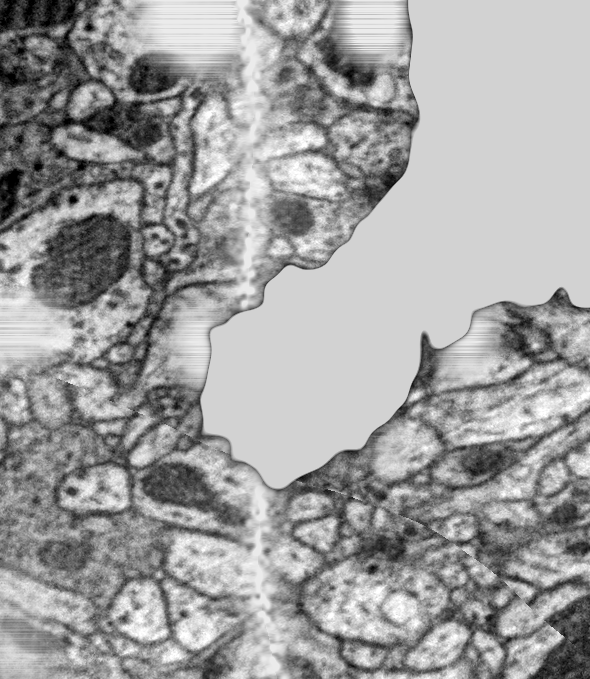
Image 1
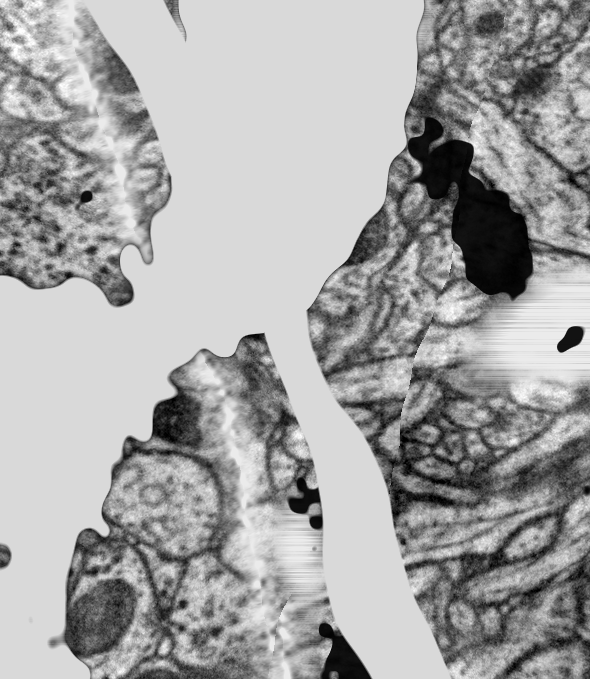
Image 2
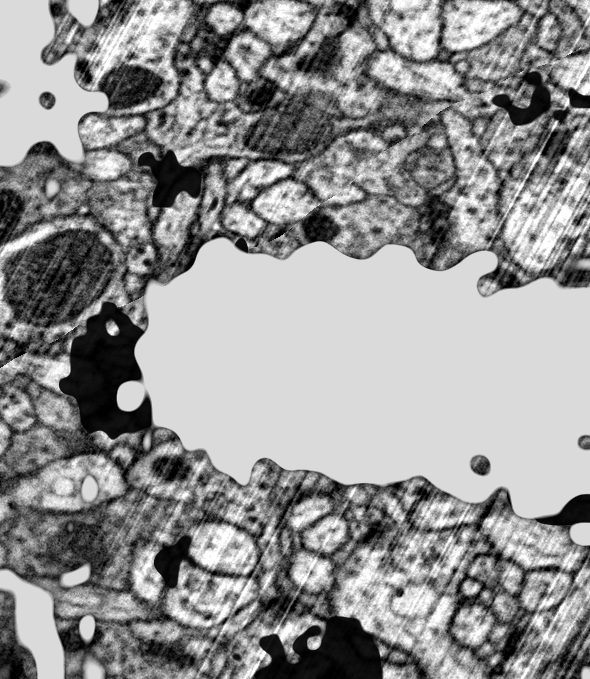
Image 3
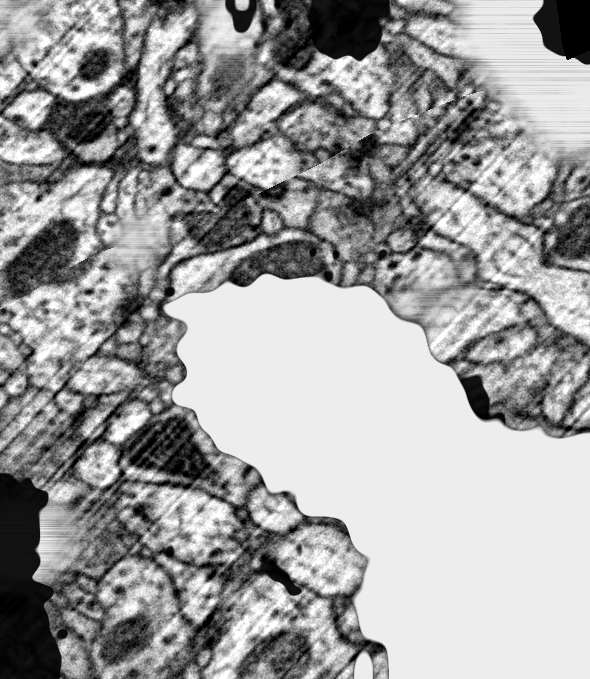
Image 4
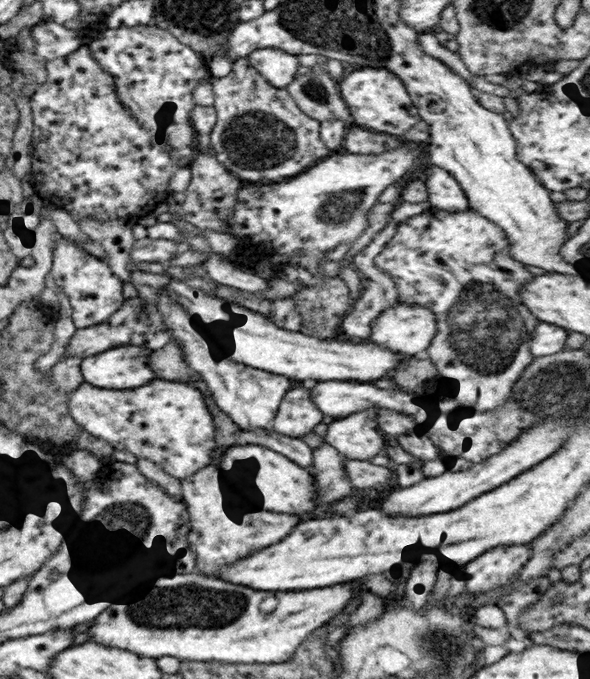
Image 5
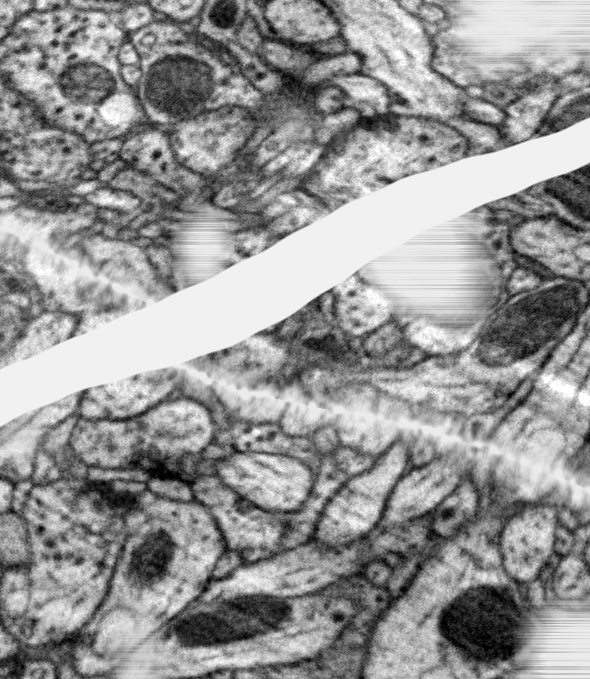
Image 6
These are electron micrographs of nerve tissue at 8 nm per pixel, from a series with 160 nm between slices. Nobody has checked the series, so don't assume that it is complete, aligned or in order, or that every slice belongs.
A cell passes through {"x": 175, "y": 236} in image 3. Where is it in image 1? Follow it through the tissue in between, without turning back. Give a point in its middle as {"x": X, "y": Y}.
{"x": 217, "y": 141}

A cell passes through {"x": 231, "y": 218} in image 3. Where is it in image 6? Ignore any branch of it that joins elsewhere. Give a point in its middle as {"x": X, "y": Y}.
{"x": 180, "y": 2}

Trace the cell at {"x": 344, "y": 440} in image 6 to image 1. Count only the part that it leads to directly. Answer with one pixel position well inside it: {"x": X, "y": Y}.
{"x": 406, "y": 447}

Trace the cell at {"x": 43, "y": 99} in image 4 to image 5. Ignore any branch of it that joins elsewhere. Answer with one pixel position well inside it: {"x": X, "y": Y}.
{"x": 135, "y": 12}

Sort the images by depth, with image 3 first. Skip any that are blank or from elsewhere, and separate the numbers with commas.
3, 1, 4, 2, 5, 6

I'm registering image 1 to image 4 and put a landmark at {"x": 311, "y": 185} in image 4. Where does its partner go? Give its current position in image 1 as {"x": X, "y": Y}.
{"x": 323, "y": 205}

